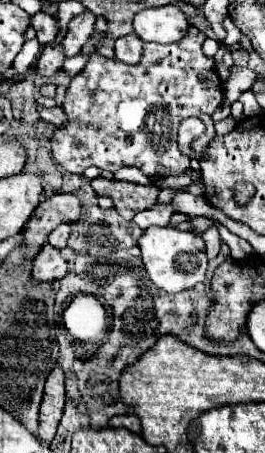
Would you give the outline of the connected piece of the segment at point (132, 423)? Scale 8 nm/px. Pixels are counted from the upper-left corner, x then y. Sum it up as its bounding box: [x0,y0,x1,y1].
[109,413,141,433]

